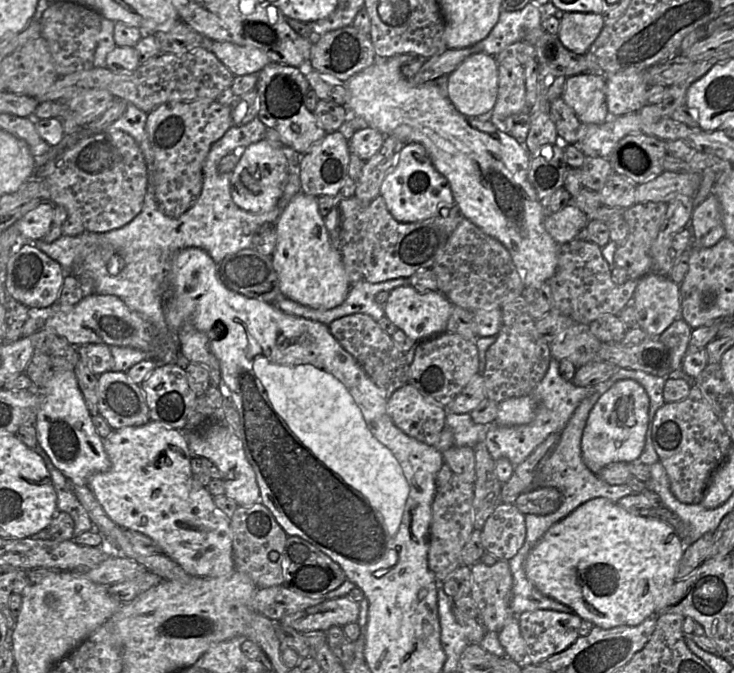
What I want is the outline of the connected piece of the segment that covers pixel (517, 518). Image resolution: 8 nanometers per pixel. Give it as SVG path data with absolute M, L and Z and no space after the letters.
M500 502L481 529L481 542L499 560L509 560L526 537L525 514L513 502Z

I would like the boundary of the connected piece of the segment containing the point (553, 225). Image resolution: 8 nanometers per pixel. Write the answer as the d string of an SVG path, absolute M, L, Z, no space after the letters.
M568 205L556 213L547 214L544 219L546 231L559 245L577 238L587 223L588 217L574 205Z

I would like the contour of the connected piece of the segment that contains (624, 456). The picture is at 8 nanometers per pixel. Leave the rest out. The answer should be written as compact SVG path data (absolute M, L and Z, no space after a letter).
M631 379L617 381L600 396L588 416L581 439L582 460L592 473L597 475L602 468L615 462L631 463L638 460L645 445L649 403L643 386Z

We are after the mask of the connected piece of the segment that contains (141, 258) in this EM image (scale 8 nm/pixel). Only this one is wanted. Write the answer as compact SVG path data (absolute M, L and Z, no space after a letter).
M128 103L125 113L103 132L122 131L130 135L137 142L145 159L148 171L148 185L141 212L129 223L121 228L108 232L97 233L84 231L76 236L63 235L56 241L47 243L42 239L32 243L39 250L57 261L68 274L79 277L83 271L83 262L87 255L95 250L103 251L103 256L115 258L119 261L121 269L117 275L108 273L93 281L94 292L101 295L114 295L120 298L129 308L145 317L155 331L156 348L154 353L142 350L110 346L113 358L112 371L126 372L134 364L147 359L158 358L162 362L175 362L182 365L184 359L179 352L179 344L165 320L165 292L168 290L168 273L174 256L181 250L191 247L206 251L217 263L226 256L237 253L243 249L253 247L253 236L256 230L264 223L276 224L278 218L290 203L292 198L301 192L299 168L291 171L284 193L277 206L269 212L254 214L239 208L231 196L231 173L221 173L219 164L227 155L234 153L236 148L243 149L251 144L265 139L267 127L258 119L239 126L232 126L216 141L203 165L204 183L202 192L195 204L179 217L169 217L158 206L154 194L151 173L154 172L154 153L151 149L146 132L146 112L140 110L135 104Z

